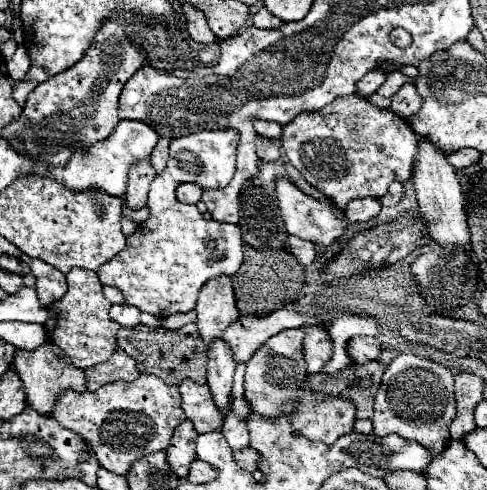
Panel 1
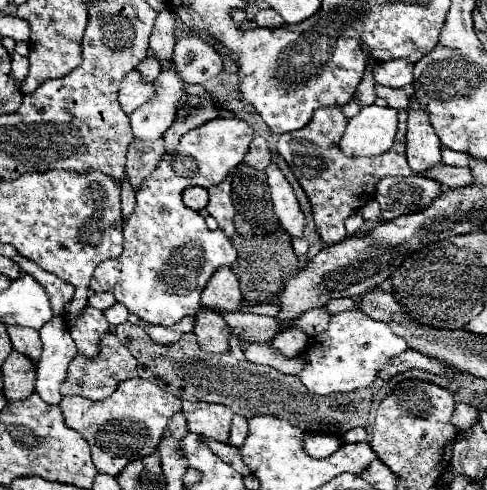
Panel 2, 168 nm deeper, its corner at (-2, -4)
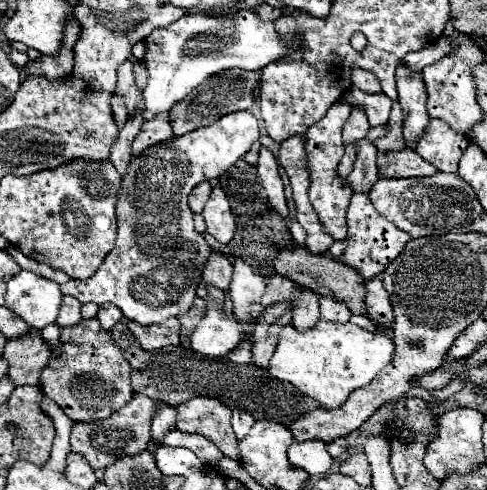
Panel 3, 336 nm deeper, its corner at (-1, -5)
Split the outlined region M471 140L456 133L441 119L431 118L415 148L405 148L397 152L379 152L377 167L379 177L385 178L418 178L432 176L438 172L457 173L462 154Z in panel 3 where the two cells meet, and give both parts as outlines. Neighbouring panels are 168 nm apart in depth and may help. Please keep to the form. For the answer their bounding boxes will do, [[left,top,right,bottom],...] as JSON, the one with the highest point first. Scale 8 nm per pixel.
[[413,118,470,173],[377,148,438,178]]

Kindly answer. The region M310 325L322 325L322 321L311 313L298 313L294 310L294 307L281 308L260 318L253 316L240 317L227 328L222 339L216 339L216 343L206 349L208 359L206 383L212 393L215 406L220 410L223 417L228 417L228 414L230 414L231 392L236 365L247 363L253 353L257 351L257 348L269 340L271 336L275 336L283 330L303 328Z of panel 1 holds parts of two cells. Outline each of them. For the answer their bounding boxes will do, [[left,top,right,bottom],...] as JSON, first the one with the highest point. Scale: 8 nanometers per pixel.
[[224,307,322,365],[206,339,236,417]]

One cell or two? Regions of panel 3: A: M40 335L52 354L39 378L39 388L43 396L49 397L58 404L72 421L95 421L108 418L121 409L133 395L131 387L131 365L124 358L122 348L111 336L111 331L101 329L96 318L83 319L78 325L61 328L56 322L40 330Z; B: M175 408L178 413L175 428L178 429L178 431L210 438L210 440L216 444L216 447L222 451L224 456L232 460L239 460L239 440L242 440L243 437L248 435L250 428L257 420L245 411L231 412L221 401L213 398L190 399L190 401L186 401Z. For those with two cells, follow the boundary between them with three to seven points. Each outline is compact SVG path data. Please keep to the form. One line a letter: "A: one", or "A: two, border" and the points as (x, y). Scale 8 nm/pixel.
A: two, border (61, 328), (59, 333), (61, 347), (56, 354), (52, 355)
B: two, border (231, 412), (230, 424), (238, 440)

